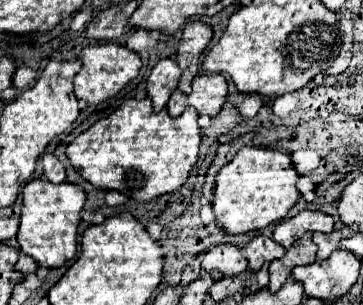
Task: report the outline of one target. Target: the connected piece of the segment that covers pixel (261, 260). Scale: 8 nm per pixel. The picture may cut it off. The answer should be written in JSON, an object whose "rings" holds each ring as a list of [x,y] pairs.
{"rings":[[[255,236],[245,248],[241,248],[241,252],[249,260],[251,270],[259,270],[265,262],[277,260],[285,254],[285,250],[267,236]]]}

